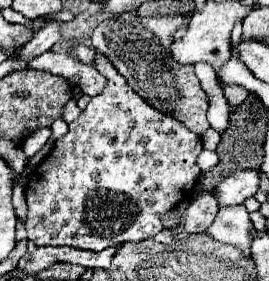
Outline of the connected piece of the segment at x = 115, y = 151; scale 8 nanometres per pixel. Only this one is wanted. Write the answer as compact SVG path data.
M98 54L96 68L108 78L108 86L90 100L74 122L70 122L68 134L60 138L52 152L34 168L34 172L40 174L32 174L26 186L26 232L28 240L36 246L38 236L44 236L44 246L74 246L98 252L124 242L154 238L164 230L162 218L180 202L190 200L202 172L196 164L196 158L202 152L202 138L198 134L190 132L174 116L158 112L144 102L102 54Z

